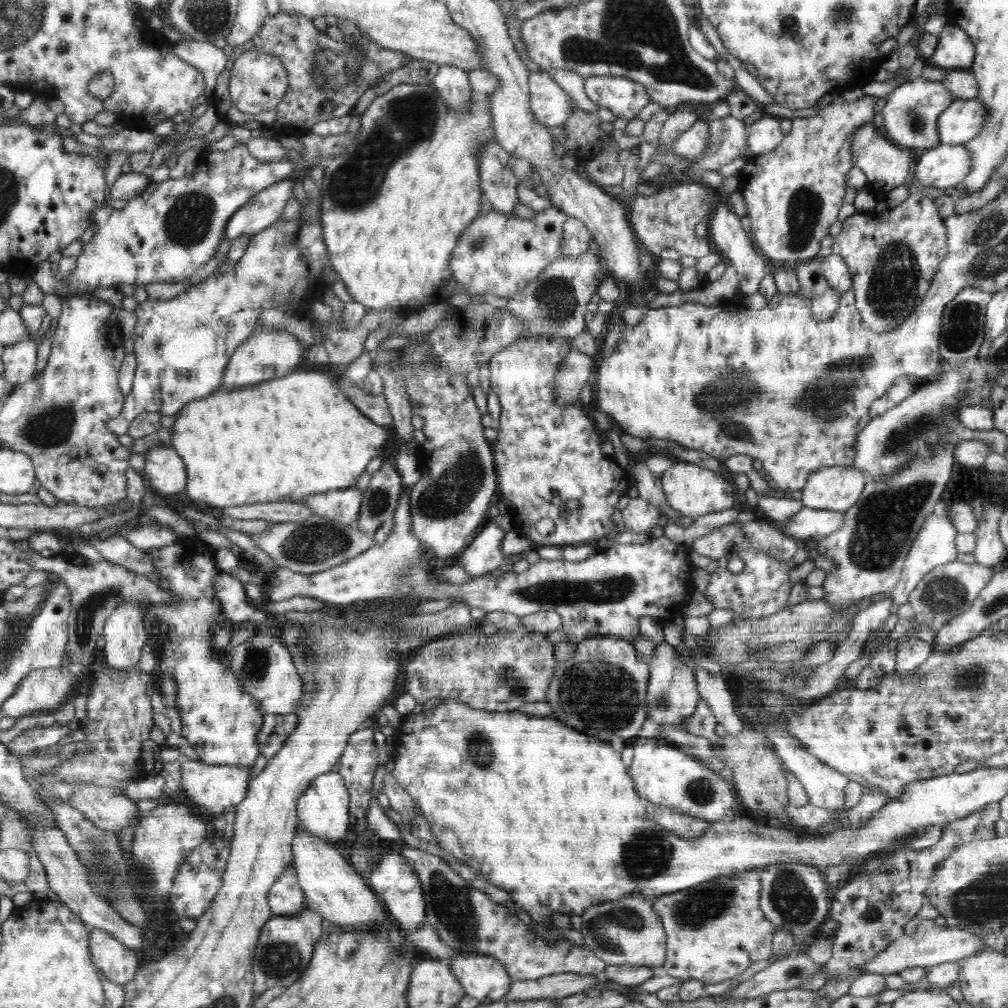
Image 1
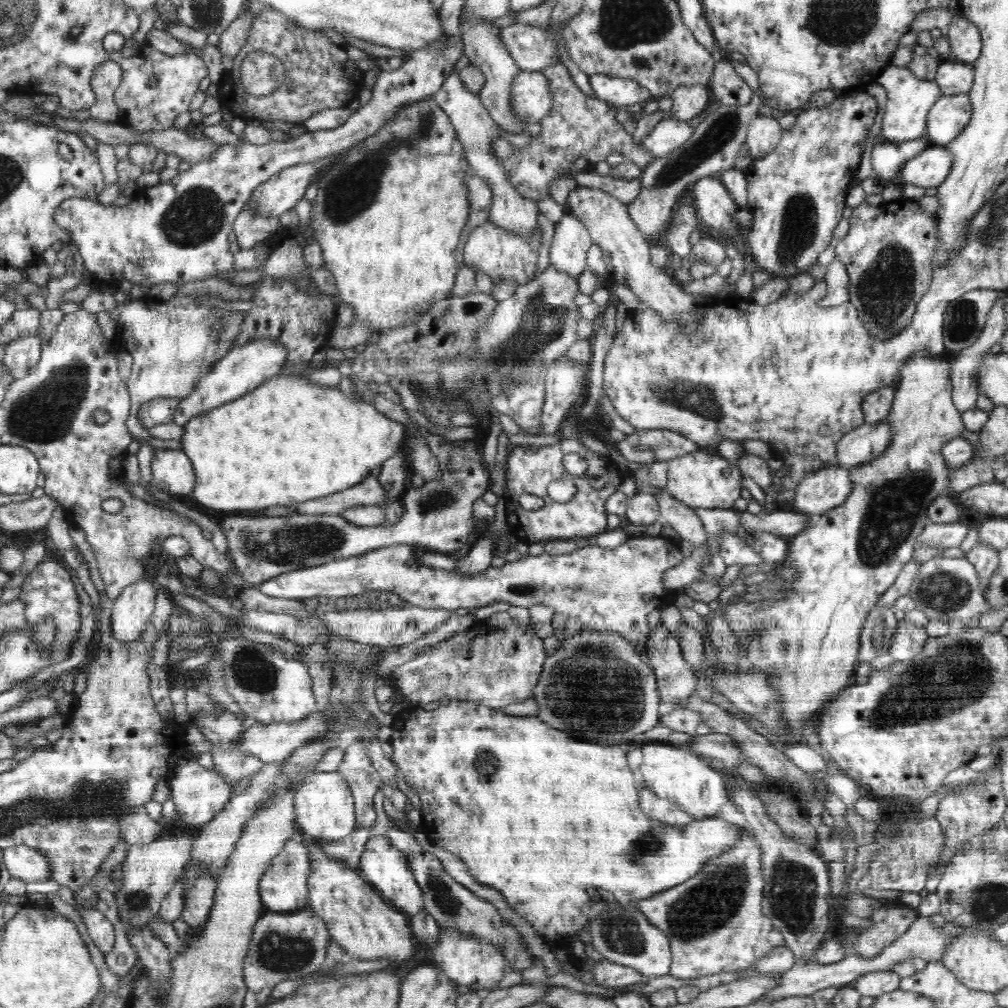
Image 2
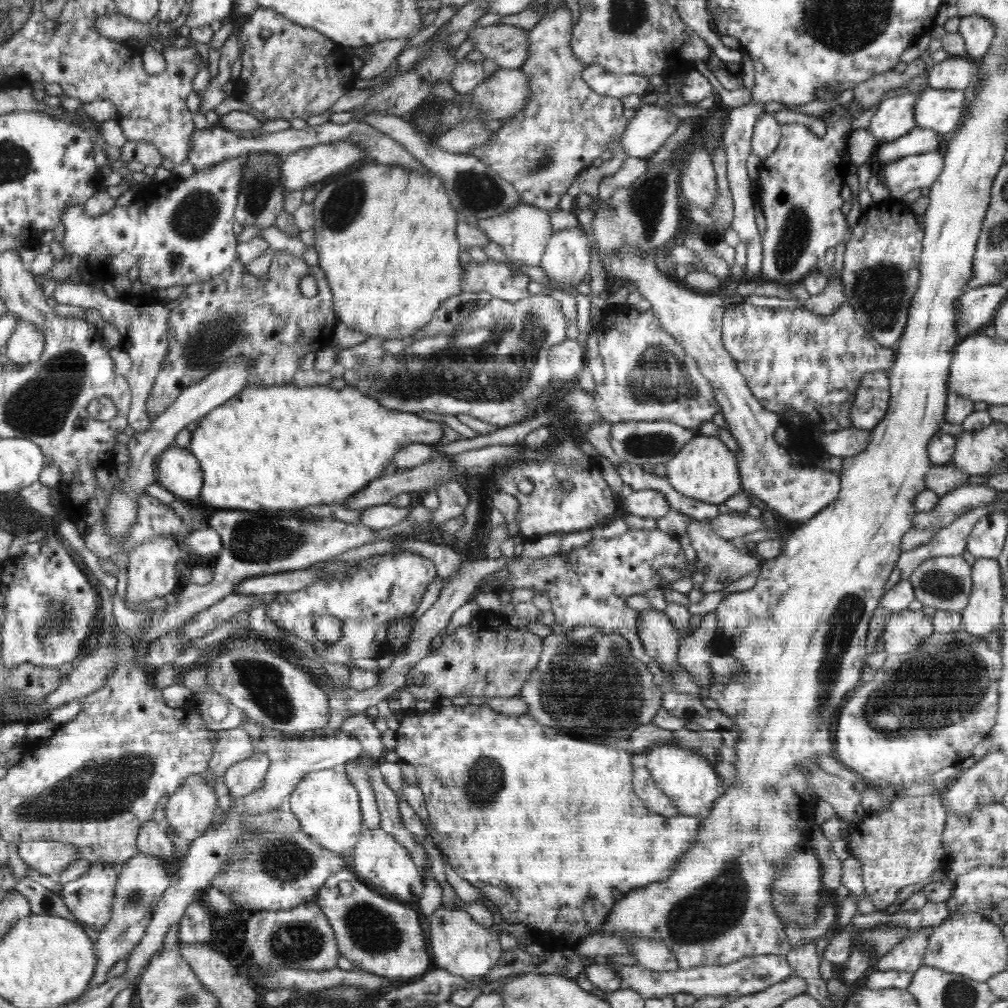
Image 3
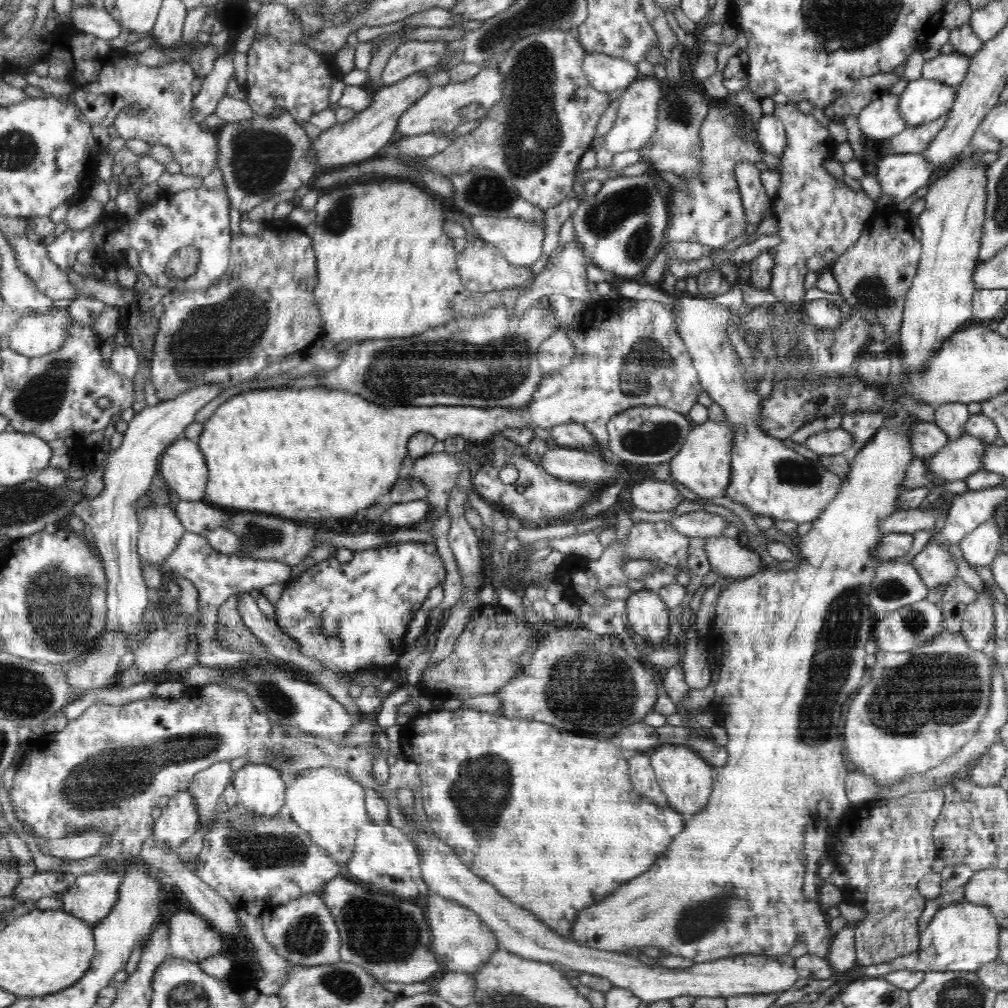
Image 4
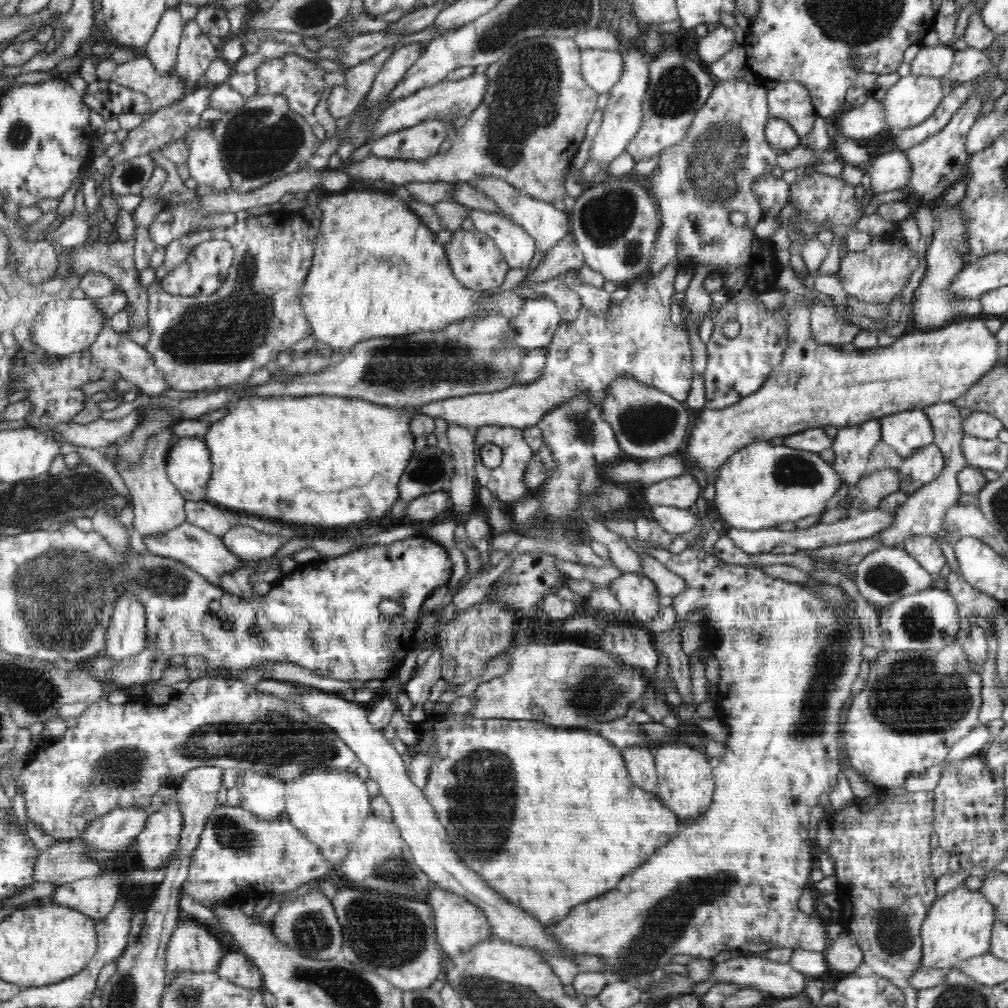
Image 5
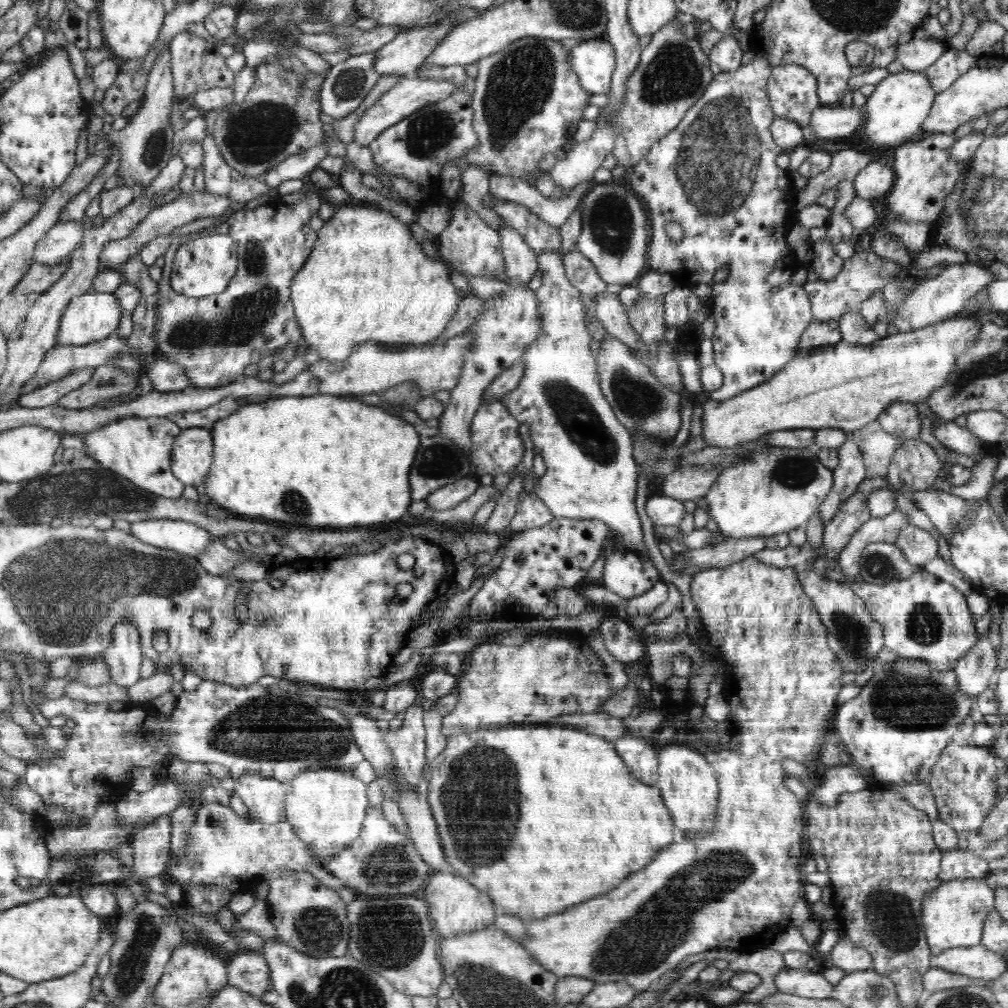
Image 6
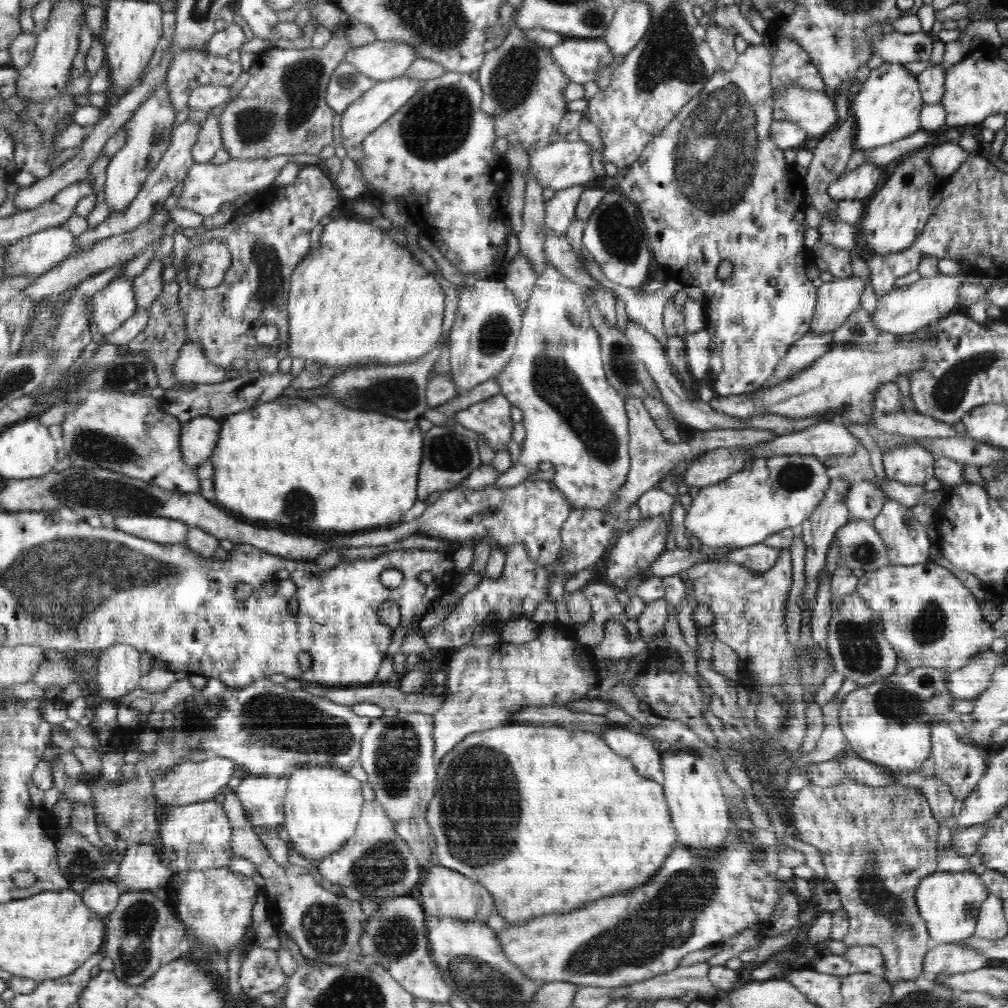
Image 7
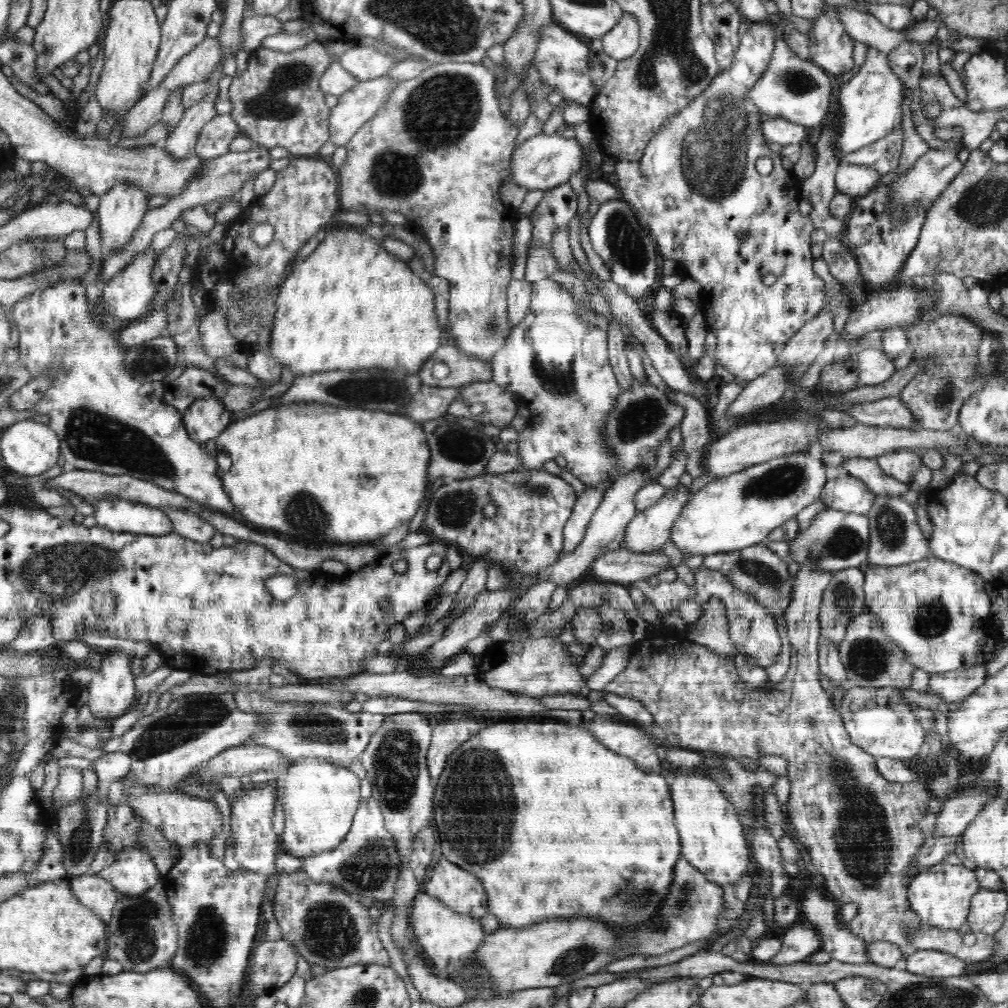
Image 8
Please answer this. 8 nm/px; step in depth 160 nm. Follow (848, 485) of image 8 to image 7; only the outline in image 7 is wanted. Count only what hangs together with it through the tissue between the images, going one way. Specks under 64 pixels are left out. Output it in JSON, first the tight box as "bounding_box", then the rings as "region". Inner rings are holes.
{"bounding_box":[844,481,888,522],"region":[[[860,481],[852,483],[848,488],[844,503],[848,505],[851,518],[872,522],[888,499],[888,495],[876,483]]]}

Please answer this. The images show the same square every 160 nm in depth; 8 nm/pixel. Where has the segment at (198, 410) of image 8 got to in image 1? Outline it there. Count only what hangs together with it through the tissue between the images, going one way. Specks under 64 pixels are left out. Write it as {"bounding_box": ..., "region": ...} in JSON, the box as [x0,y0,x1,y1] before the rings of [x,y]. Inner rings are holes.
{"bounding_box":[145,445,187,494],"region":[[[167,445],[148,449],[145,456],[145,474],[151,485],[163,494],[178,494],[185,490],[187,472],[182,457]]]}

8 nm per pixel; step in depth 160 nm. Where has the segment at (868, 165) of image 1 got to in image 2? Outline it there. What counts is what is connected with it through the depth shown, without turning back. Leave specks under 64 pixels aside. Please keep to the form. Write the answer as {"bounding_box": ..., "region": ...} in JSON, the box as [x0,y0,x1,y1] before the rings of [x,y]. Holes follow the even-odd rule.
{"bounding_box":[872,137,932,184],"region":[[[927,137],[905,142],[885,142],[874,145],[872,150],[873,178],[885,184],[898,181],[899,170],[907,161],[932,146]]]}

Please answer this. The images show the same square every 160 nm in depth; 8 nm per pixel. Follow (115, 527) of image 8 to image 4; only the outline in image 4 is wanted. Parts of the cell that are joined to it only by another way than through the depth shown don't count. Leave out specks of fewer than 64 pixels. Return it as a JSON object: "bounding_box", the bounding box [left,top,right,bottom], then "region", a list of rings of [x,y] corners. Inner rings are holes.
{"bounding_box":[166,530,295,669],"region":[[[185,530],[182,540],[178,542],[178,548],[167,559],[166,570],[172,575],[190,579],[194,583],[194,587],[198,589],[198,614],[200,614],[201,618],[199,619],[199,628],[197,630],[199,646],[197,652],[200,665],[210,668],[234,667],[240,669],[258,661],[257,657],[252,654],[247,652],[229,652],[219,645],[217,641],[218,635],[216,635],[218,607],[226,603],[228,598],[235,595],[250,593],[252,590],[261,591],[261,589],[272,584],[289,583],[295,577],[292,567],[278,561],[258,561],[236,555],[220,554],[208,544],[205,533],[196,534]]]}

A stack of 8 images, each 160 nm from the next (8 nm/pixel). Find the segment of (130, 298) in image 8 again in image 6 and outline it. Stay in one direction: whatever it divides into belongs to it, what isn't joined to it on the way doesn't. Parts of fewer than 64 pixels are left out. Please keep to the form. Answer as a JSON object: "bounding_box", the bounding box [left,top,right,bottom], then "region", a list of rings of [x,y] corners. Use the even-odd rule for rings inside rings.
{"bounding_box":[54,292,122,346],"region":[[[88,292],[73,298],[64,309],[54,346],[82,346],[102,340],[118,330],[122,316],[113,292]]]}

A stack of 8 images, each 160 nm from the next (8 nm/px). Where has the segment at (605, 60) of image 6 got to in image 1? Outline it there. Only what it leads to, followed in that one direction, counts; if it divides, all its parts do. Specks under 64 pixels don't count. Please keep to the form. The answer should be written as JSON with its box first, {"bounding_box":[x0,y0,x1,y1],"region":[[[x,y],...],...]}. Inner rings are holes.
{"bounding_box":[584,76,648,121],"region":[[[590,76],[584,79],[584,91],[597,107],[606,108],[620,119],[631,121],[648,105],[648,92],[628,78]]]}

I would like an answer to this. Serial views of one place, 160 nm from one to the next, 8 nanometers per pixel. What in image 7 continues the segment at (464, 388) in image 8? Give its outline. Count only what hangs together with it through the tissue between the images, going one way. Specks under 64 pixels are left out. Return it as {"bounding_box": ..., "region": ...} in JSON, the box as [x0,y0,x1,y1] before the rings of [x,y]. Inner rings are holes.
{"bounding_box":[455,394,512,453],"region":[[[502,394],[490,396],[455,413],[455,420],[478,434],[495,453],[507,448],[512,440],[511,402]]]}

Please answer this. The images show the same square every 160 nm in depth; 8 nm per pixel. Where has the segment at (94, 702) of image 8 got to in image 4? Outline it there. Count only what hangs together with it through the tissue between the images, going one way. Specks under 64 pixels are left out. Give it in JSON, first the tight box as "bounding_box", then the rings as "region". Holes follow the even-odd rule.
{"bounding_box":[72,385,224,637],"region":[[[196,385],[185,390],[173,399],[160,401],[155,406],[144,406],[128,423],[119,449],[111,450],[105,455],[102,451],[92,449],[88,460],[93,466],[104,470],[104,488],[98,496],[87,498],[73,506],[72,514],[81,518],[90,526],[95,540],[94,546],[100,554],[107,579],[107,622],[106,632],[117,632],[133,637],[140,632],[143,612],[148,603],[148,586],[142,577],[142,563],[138,555],[137,542],[140,532],[137,513],[138,498],[146,495],[154,474],[159,470],[159,458],[172,442],[184,439],[185,428],[194,422],[194,416],[200,408],[224,390],[222,385]]]}

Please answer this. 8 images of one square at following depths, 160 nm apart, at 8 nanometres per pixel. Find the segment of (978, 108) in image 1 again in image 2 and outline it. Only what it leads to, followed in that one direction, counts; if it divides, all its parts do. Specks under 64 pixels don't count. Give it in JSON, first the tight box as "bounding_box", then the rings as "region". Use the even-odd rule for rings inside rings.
{"bounding_box":[926,94,972,146],"region":[[[969,94],[943,95],[930,110],[926,137],[932,145],[949,146],[965,130],[972,114]]]}

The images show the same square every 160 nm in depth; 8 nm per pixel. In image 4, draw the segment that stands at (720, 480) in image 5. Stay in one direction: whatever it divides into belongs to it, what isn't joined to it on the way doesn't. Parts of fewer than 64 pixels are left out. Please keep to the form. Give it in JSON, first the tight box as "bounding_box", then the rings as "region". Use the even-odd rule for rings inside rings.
{"bounding_box":[673,295,842,523],"region":[[[687,295],[674,299],[673,318],[675,327],[684,341],[685,348],[693,360],[695,376],[699,378],[701,388],[705,390],[725,414],[725,420],[731,424],[734,442],[731,450],[730,484],[725,496],[746,506],[752,516],[770,516],[773,520],[792,520],[802,523],[813,521],[828,506],[829,502],[839,493],[842,479],[821,465],[819,459],[809,459],[788,448],[780,439],[771,437],[760,427],[761,397],[748,385],[743,374],[740,358],[734,351],[726,326],[733,315],[730,310],[703,296]]]}

